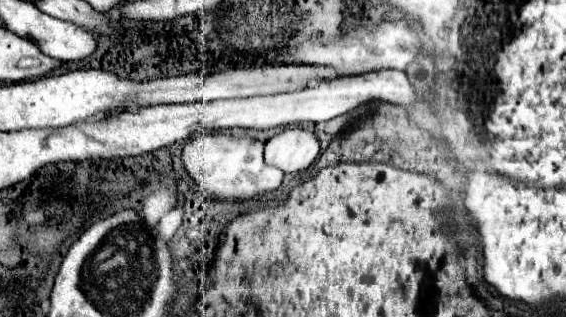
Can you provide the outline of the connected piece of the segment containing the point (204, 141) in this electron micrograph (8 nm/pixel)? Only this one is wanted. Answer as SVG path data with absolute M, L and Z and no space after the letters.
M201 134L185 144L181 158L195 186L201 188L207 196L227 202L245 202L275 192L283 182L283 172L265 164L263 146L263 142L255 142L251 138Z

